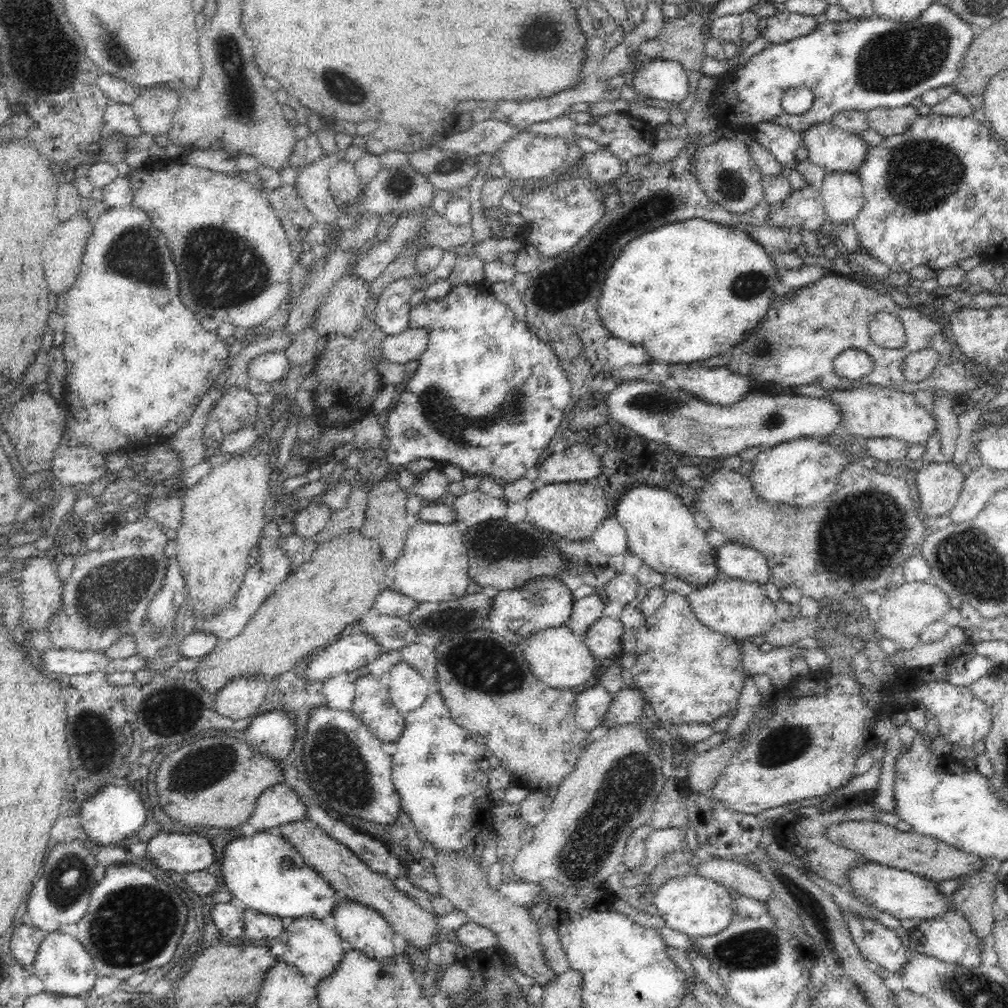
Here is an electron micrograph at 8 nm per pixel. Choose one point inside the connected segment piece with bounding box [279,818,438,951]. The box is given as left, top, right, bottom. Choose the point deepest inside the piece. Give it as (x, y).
(350, 877)

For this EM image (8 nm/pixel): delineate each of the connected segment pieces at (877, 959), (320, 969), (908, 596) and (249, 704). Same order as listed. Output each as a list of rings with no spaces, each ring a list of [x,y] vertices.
[[[844,913],[848,930],[864,958],[873,966],[882,966],[896,974],[908,962],[910,950],[904,947],[896,931],[888,929],[874,919]]]
[[[312,917],[293,918],[292,923],[288,928],[285,928],[285,932],[288,950],[282,959],[290,965],[290,969],[297,970],[303,975],[312,974],[319,982],[335,971],[347,949],[337,930],[327,928],[320,919]]]
[[[906,582],[901,586],[888,588],[881,593],[882,601],[878,608],[879,632],[896,644],[897,650],[909,650],[921,644],[920,636],[934,622],[944,619],[951,610],[950,596],[932,582]]]
[[[242,675],[227,682],[215,694],[216,710],[232,720],[248,718],[260,706],[269,680],[258,675]]]

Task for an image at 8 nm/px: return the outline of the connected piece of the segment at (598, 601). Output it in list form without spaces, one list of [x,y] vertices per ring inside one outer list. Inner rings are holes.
[[[596,593],[575,600],[573,612],[566,626],[575,633],[584,636],[588,628],[603,616],[604,606],[604,600]]]

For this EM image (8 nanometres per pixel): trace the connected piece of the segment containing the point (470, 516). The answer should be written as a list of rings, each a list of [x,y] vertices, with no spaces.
[[[476,490],[466,491],[455,497],[453,509],[459,526],[469,528],[487,520],[498,520],[506,516],[507,501]]]

